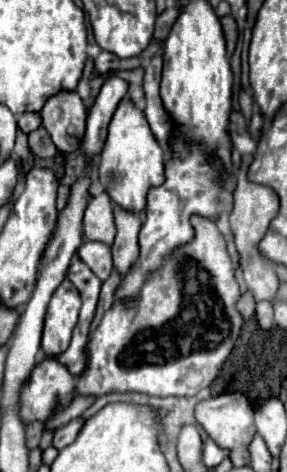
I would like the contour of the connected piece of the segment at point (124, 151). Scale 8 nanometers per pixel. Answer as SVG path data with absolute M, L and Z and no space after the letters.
M123 98L121 102L123 104L119 104L109 124L109 136L97 164L97 174L113 204L121 206L127 212L139 214L147 206L149 188L161 186L165 182L165 154L153 138L143 112L129 98Z

